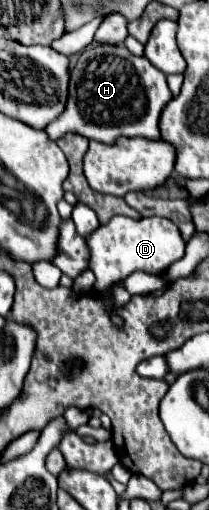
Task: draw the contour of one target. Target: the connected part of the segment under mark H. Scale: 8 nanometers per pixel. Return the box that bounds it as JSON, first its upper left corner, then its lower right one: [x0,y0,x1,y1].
[44,45,172,143]

